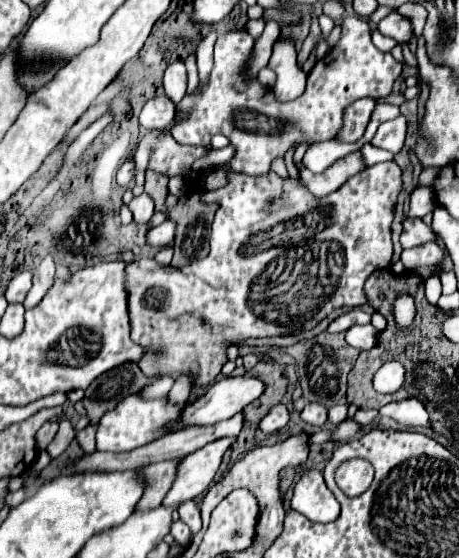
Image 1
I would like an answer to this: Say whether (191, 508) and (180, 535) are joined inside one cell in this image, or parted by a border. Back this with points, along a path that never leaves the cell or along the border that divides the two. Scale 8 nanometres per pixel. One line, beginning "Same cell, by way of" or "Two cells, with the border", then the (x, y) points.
Two cells, with the border (180, 520), (189, 526), (189, 529), (191, 530), (193, 536)

